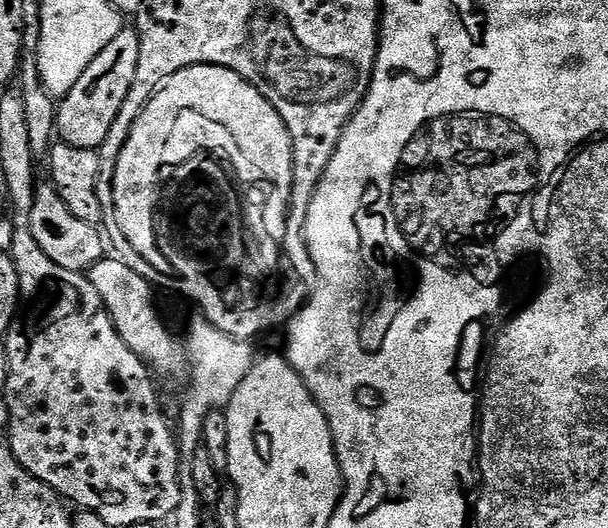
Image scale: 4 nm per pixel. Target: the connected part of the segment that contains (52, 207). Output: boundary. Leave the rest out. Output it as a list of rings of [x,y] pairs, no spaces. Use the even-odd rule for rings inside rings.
[[[42,185],[35,188],[33,208],[30,210],[30,233],[34,241],[38,241],[38,249],[54,261],[54,265],[62,265],[67,271],[87,272],[97,261],[105,258],[106,239],[103,234],[96,232],[93,224],[82,221],[70,213],[70,209],[62,201],[62,197],[51,185]]]

